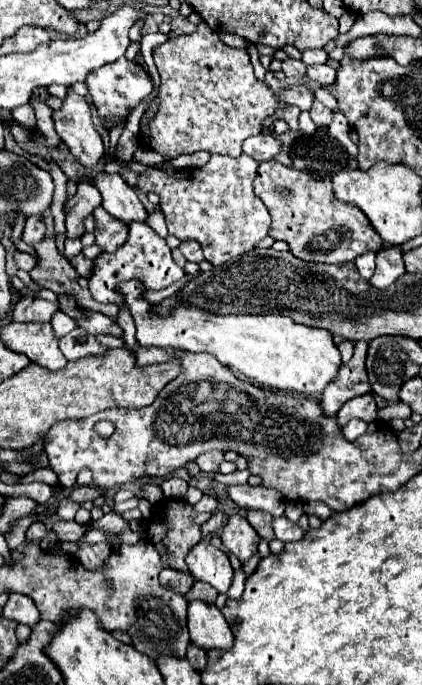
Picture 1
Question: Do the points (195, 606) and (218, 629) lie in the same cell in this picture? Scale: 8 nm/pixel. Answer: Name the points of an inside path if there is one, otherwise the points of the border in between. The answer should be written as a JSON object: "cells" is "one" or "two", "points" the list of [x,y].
{"cells":"one","points":[[207,619]]}

